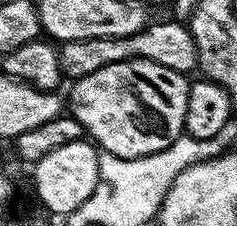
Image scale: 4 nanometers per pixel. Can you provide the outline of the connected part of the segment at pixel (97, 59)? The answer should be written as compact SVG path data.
M173 19L147 24L139 33L127 37L101 37L100 39L80 39L79 41L63 41L57 46L58 62L62 68L63 78L77 79L84 75L92 75L92 71L100 71L100 67L108 67L108 63L132 61L143 57L146 61L160 63L164 67L174 69L178 73L193 74L198 69L198 52L194 36L183 22Z

